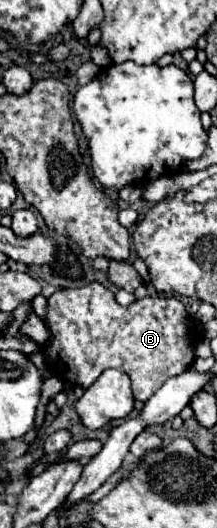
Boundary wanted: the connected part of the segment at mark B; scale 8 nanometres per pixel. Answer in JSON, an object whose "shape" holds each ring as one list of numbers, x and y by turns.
{"shape":[[89,283,79,289,61,289,47,301,45,325,51,333,45,347,47,369,53,369,53,375,73,385,77,383,83,389,105,369,113,367,129,375,135,399,147,401,165,379,183,373,195,359,193,341,199,333,195,325,191,325,191,339,187,339,187,311,175,297,143,297,123,307,107,287]]}

